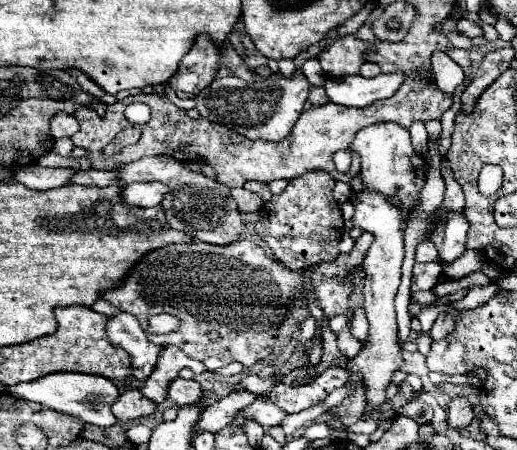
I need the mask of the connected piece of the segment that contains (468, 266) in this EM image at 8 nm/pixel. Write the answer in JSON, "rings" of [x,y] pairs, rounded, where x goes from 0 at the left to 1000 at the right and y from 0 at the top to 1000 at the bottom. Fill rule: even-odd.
{"rings":[[[903,553],[878,584],[855,584],[857,607],[872,620],[890,620],[911,604],[932,600],[936,573],[926,558]]]}

